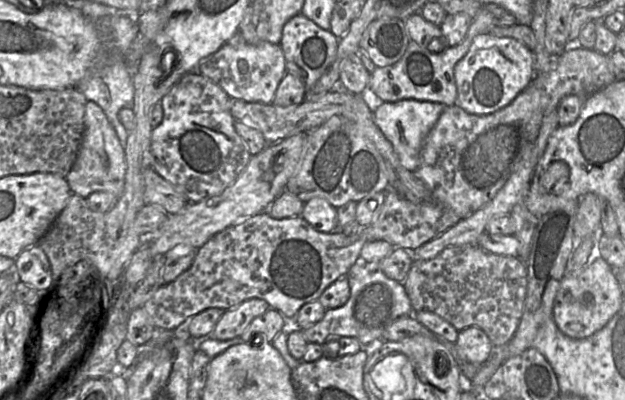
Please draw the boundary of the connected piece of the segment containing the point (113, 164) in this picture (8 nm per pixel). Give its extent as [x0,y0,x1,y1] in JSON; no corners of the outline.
[65,101,126,198]

